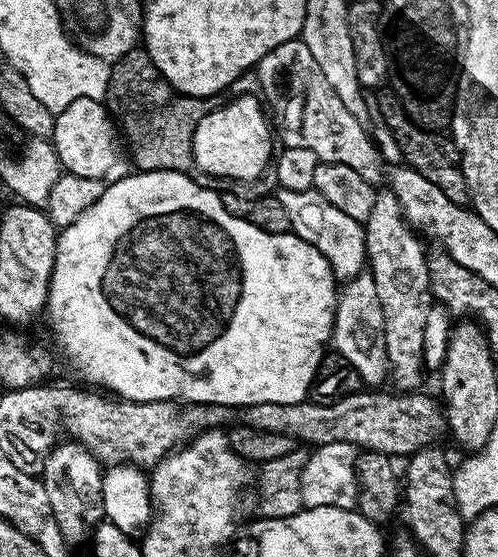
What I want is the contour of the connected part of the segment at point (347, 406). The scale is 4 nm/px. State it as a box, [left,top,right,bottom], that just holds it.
[239,389,446,457]

